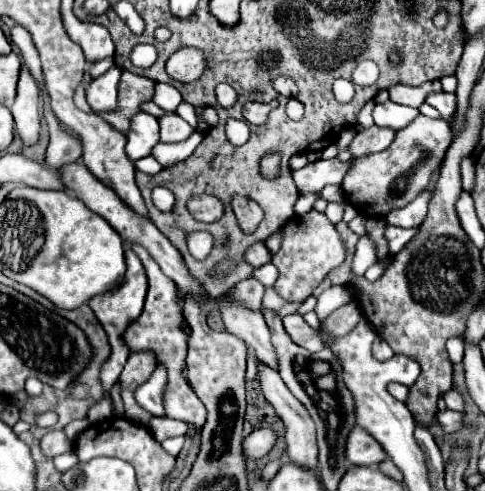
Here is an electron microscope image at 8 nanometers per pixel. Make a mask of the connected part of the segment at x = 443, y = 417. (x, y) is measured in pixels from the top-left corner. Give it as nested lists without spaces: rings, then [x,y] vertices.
[[[441,410],[437,412],[437,422],[441,424],[441,428],[451,434],[455,430],[461,430],[465,424],[463,424],[463,414],[461,412],[455,412],[455,410]]]

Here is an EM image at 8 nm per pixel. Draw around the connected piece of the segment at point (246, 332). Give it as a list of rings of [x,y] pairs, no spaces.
[[[229,288],[215,298],[221,318],[223,318],[223,324],[225,324],[225,330],[235,334],[249,348],[253,348],[255,356],[263,364],[277,370],[277,356],[273,352],[271,334],[267,330],[263,314],[259,310],[253,312],[253,310],[245,308],[241,302],[237,302],[233,298],[233,292],[235,292],[235,288]]]

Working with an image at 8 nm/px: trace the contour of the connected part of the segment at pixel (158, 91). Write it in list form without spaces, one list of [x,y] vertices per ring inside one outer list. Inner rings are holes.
[[[157,84],[155,86],[155,94],[153,94],[153,102],[165,110],[165,112],[175,112],[175,108],[181,104],[181,94],[175,86],[171,84]]]

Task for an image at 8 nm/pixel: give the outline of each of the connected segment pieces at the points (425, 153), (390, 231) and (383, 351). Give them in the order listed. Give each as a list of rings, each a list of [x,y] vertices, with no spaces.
[[[417,116],[407,128],[399,130],[393,142],[375,154],[359,156],[351,170],[343,178],[343,192],[349,204],[365,218],[383,218],[395,208],[403,208],[413,202],[429,184],[433,170],[443,162],[445,152],[451,144],[451,128],[447,120]]]
[[[387,226],[385,228],[385,240],[389,242],[389,254],[397,254],[403,250],[403,246],[417,234],[417,228],[397,228],[397,226]]]
[[[377,336],[375,342],[373,342],[373,354],[375,354],[377,360],[389,360],[395,352],[391,350],[391,346],[381,336]]]

